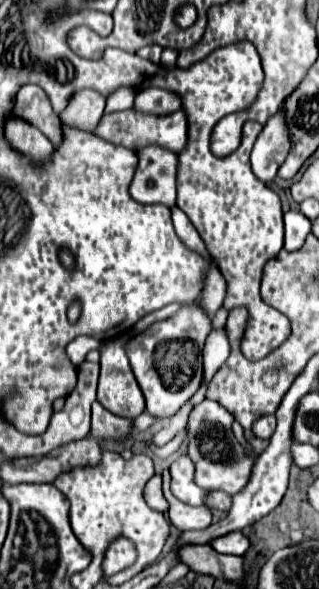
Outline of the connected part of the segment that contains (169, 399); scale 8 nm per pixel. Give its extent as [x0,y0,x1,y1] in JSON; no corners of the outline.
[127,301,211,419]

